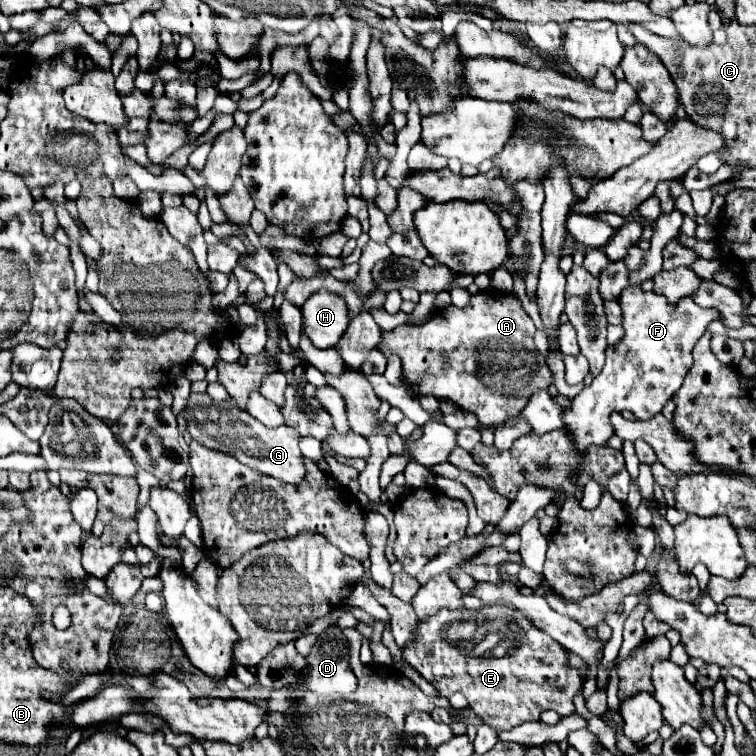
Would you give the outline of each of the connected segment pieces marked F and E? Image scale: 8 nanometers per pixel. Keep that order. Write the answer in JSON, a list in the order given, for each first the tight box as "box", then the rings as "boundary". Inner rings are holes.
[{"box":[563,286,719,452],"boundary":[[[641,286],[623,290],[619,304],[623,308],[623,340],[617,346],[607,348],[607,360],[599,376],[595,376],[563,412],[563,424],[573,438],[577,452],[585,452],[589,446],[607,444],[613,436],[609,420],[613,412],[629,410],[637,420],[651,420],[659,414],[665,402],[679,390],[693,364],[691,352],[695,340],[699,340],[709,322],[719,318],[717,310],[697,306],[691,296],[671,304],[665,296],[643,292]]]},{"box":[403,614,583,730],"boundary":[[[437,614],[417,622],[415,638],[403,648],[403,658],[427,682],[437,686],[441,696],[447,692],[465,694],[473,712],[495,730],[511,730],[523,722],[539,720],[543,710],[555,710],[563,716],[575,712],[573,698],[581,692],[583,680],[577,670],[567,668],[567,650],[545,632],[539,632],[529,620],[519,616],[521,640],[515,652],[501,658],[473,658],[445,640],[445,628],[437,626]]]}]

